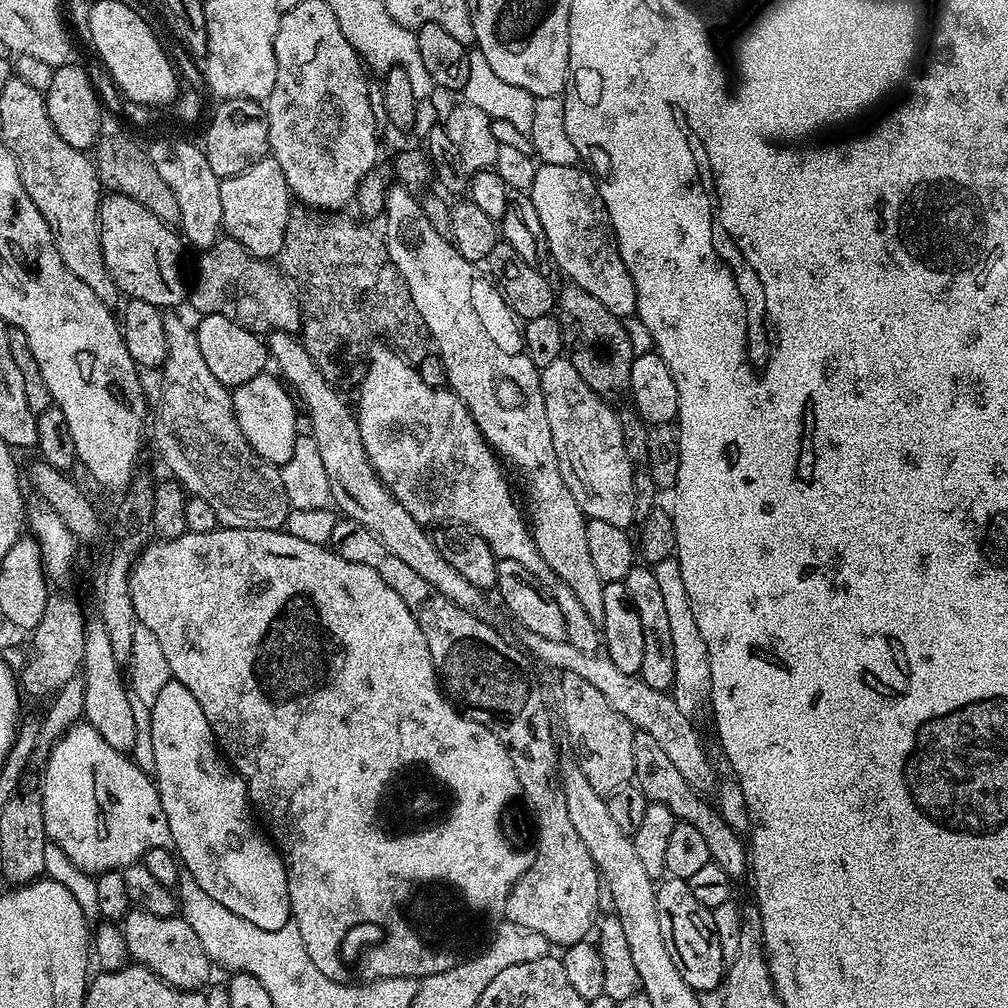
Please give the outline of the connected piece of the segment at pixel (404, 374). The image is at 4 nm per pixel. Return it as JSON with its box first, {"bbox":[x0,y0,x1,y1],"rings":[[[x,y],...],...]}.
{"bbox":[354,347,602,652],"rings":[[[382,347],[384,348],[376,348],[373,352],[371,349],[367,357],[364,377],[360,380],[360,401],[354,404],[362,446],[374,470],[380,475],[381,482],[391,488],[398,502],[420,524],[440,526],[447,522],[452,526],[469,528],[487,542],[492,553],[499,559],[522,562],[522,566],[526,566],[526,570],[530,570],[530,574],[534,574],[534,578],[538,578],[540,585],[552,595],[554,602],[558,602],[558,610],[562,610],[562,618],[566,618],[566,640],[570,646],[577,650],[600,652],[602,633],[598,625],[590,622],[590,614],[586,614],[582,602],[574,598],[574,590],[559,580],[554,570],[546,564],[546,558],[542,558],[522,515],[521,505],[520,508],[516,505],[516,500],[508,489],[508,480],[503,472],[505,469],[498,463],[496,453],[488,447],[488,441],[478,430],[467,406],[448,388],[426,386],[419,371],[405,357],[391,347]]]}

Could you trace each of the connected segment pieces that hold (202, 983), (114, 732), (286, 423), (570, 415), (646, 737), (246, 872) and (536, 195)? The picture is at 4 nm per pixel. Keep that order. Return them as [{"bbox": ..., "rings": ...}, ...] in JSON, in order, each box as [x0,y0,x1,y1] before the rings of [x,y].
[{"bbox":[122,907,214,992],"rings":[[[133,907],[124,915],[122,927],[126,938],[126,950],[135,963],[148,968],[170,986],[187,992],[198,992],[209,987],[214,971],[212,959],[208,957],[206,950],[202,950],[198,934],[194,934],[190,922],[186,922],[183,916],[159,916]]]},{"bbox":[82,618,140,754],"rings":[[[99,618],[89,619],[86,624],[82,675],[84,677],[83,719],[90,726],[94,726],[94,730],[98,730],[98,734],[102,734],[102,738],[106,738],[110,746],[114,746],[114,750],[125,754],[131,753],[133,751],[131,748],[136,744],[136,735],[140,732],[139,726],[136,725],[137,709],[126,687],[122,665],[114,658],[106,626]]]},{"bbox":[231,375,298,466],"rings":[[[268,375],[255,376],[250,378],[250,382],[242,382],[242,386],[231,389],[232,409],[248,445],[263,460],[269,460],[271,464],[281,466],[289,462],[290,456],[294,453],[294,444],[298,435],[298,429],[296,429],[297,405],[290,395],[289,389],[275,375],[273,375],[274,377]]]},{"bbox":[539,358,637,529],"rings":[[[561,358],[539,369],[540,389],[546,406],[546,422],[550,422],[550,438],[554,438],[554,454],[558,454],[558,470],[589,520],[610,522],[631,529],[636,515],[634,478],[637,469],[622,446],[622,426],[617,409],[598,395],[574,370],[571,359]]]},{"bbox":[632,730,750,878],"rings":[[[636,730],[633,731],[632,737],[636,771],[634,783],[637,788],[642,789],[644,797],[651,803],[666,806],[675,814],[677,821],[695,826],[701,832],[702,838],[706,838],[706,846],[710,846],[711,863],[722,866],[722,870],[726,870],[726,874],[733,878],[739,878],[743,872],[745,875],[750,868],[750,852],[745,841],[744,844],[740,841],[743,840],[741,833],[730,830],[730,826],[726,826],[726,822],[720,817],[719,811],[709,801],[708,805],[704,801],[707,799],[692,789],[690,782],[686,782],[682,774],[678,774],[674,762],[666,758],[666,754],[658,747],[658,742],[650,738],[650,734]]]},{"bbox":[150,679,292,930],"rings":[[[170,679],[158,693],[150,716],[152,764],[156,767],[154,779],[160,792],[162,810],[166,810],[166,822],[170,822],[172,848],[183,871],[190,873],[194,882],[198,882],[214,902],[222,902],[226,910],[234,910],[238,918],[246,918],[246,922],[254,922],[254,926],[262,926],[262,930],[282,930],[282,926],[290,923],[292,915],[284,857],[254,819],[246,782],[222,755],[210,722],[206,722],[206,714],[202,714],[202,706],[198,706],[198,698],[194,698],[182,682]]]},{"bbox":[530,164,636,318],"rings":[[[540,164],[534,174],[530,195],[534,210],[538,210],[540,229],[544,231],[546,252],[550,260],[568,275],[567,279],[571,283],[586,290],[586,294],[594,294],[594,298],[598,298],[598,302],[602,302],[610,314],[621,318],[631,317],[636,311],[634,278],[630,278],[630,270],[626,270],[620,249],[616,247],[602,219],[597,181],[576,164]]]}]

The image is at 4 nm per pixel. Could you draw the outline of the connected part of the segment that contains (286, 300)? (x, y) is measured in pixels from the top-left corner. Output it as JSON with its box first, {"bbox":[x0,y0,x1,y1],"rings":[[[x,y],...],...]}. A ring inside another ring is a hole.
{"bbox":[190,238,300,333],"rings":[[[227,238],[217,239],[199,256],[196,281],[190,284],[190,304],[192,300],[197,313],[222,314],[222,318],[230,318],[243,328],[299,333],[300,301],[293,285],[275,263],[251,256],[237,240]]]}

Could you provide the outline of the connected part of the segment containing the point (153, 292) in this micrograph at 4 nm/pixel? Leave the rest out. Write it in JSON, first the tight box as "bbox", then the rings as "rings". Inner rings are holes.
{"bbox":[98,192,186,310],"rings":[[[108,192],[101,195],[98,205],[100,218],[100,245],[102,246],[102,258],[114,278],[117,289],[125,292],[125,297],[142,302],[150,302],[155,308],[161,310],[172,310],[175,304],[185,303],[186,280],[184,284],[184,268],[180,265],[181,237],[175,227],[164,224],[142,202],[134,202],[121,192]]]}

